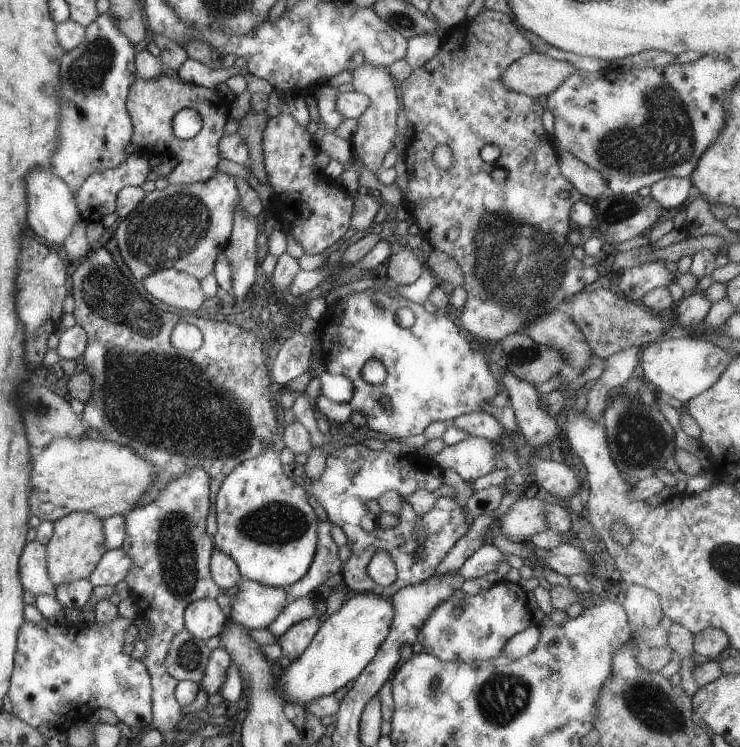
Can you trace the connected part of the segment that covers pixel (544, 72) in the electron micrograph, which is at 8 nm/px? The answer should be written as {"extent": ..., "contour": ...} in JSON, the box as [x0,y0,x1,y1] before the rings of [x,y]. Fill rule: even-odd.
{"extent":[500,52,574,99],"contour":[[[531,52],[507,66],[500,79],[512,91],[542,99],[574,70],[573,65],[567,61]]]}

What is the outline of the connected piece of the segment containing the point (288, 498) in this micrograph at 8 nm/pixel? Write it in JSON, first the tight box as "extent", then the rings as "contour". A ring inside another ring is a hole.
{"extent":[212,443,318,588],"contour":[[[268,443],[254,460],[245,460],[232,468],[216,492],[214,512],[216,531],[212,536],[215,549],[224,552],[237,564],[242,577],[259,584],[285,588],[298,581],[307,572],[316,547],[316,526],[318,518],[307,503],[307,490],[297,480],[283,474],[278,454]]]}

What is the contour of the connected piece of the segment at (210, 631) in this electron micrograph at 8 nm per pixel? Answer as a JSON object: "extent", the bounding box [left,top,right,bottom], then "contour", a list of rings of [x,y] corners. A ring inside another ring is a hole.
{"extent":[183,598,226,639],"contour":[[[202,598],[190,602],[183,611],[184,629],[195,638],[207,639],[219,636],[226,618],[215,599]]]}

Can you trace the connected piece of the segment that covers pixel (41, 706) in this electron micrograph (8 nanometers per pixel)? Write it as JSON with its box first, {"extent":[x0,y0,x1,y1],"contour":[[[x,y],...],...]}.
{"extent":[7,614,152,730],"contour":[[[117,614],[106,623],[95,621],[81,628],[73,626],[71,633],[67,633],[62,624],[45,619],[36,623],[23,621],[20,634],[17,635],[15,668],[11,674],[11,683],[8,684],[7,698],[11,704],[11,713],[35,728],[46,722],[58,727],[63,724],[65,716],[70,716],[71,722],[85,720],[93,710],[108,708],[131,730],[145,729],[152,719],[150,676],[141,659],[133,659],[121,649],[125,629],[131,624],[131,620]]]}

